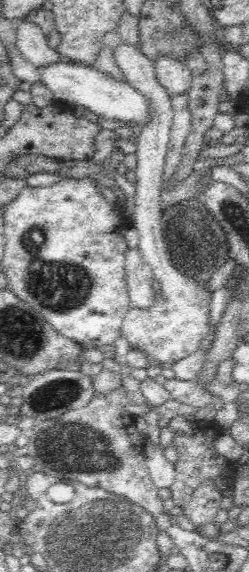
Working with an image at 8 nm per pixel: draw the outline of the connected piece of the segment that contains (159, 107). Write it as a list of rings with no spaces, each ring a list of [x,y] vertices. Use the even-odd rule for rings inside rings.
[[[122,42],[114,50],[114,59],[122,69],[126,81],[141,93],[148,102],[148,121],[136,137],[137,166],[135,173],[137,181],[135,195],[135,213],[132,225],[138,230],[139,250],[142,260],[152,269],[153,278],[160,284],[162,299],[148,309],[136,308],[126,311],[121,325],[121,337],[128,341],[130,348],[136,348],[148,360],[158,361],[160,364],[172,364],[194,355],[202,340],[209,334],[210,301],[212,293],[206,289],[206,283],[200,284],[186,278],[173,267],[165,243],[162,228],[162,211],[160,211],[160,196],[163,191],[163,175],[165,157],[167,154],[169,135],[171,132],[173,115],[171,95],[157,80],[154,62],[150,61],[142,52]]]

